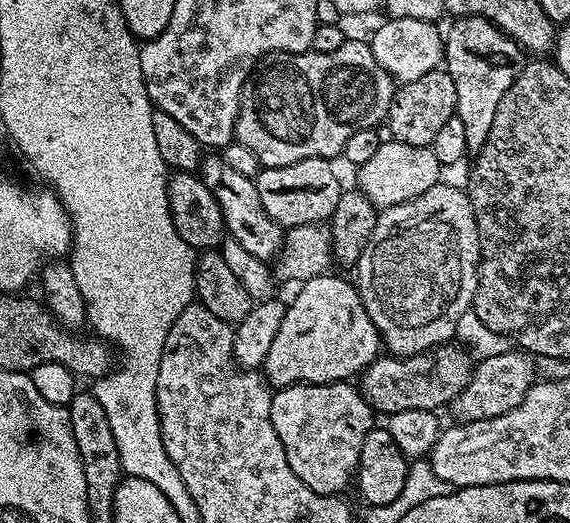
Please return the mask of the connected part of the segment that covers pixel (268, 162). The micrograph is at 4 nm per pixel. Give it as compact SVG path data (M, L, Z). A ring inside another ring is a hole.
M347 39L339 51L330 53L269 53L262 57L241 93L237 116L236 140L251 147L262 167L287 167L304 157L340 158L347 147L347 139L355 131L377 129L388 118L395 92L392 75L379 64L368 40Z

